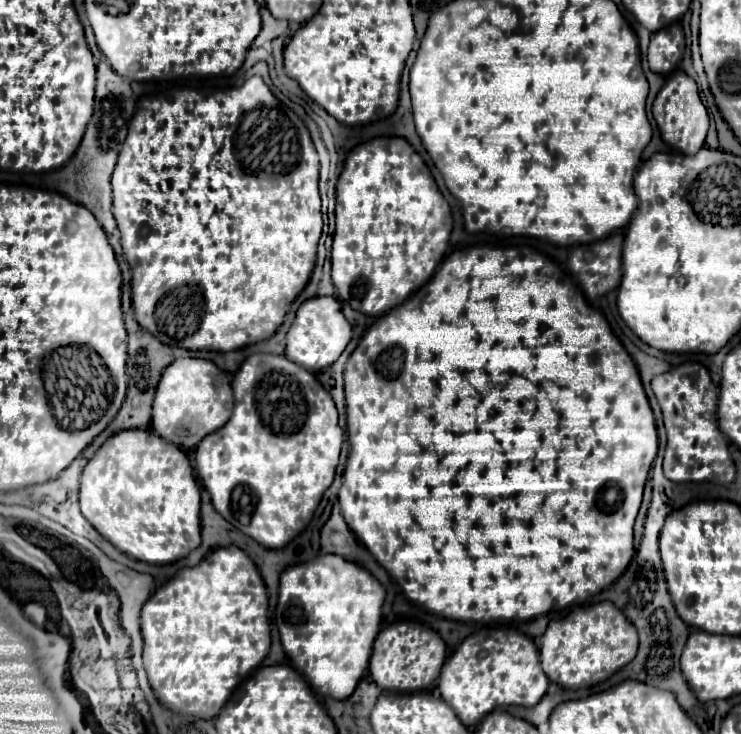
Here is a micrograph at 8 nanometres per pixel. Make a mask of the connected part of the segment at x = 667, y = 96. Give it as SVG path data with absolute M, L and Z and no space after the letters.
M674 70L668 82L664 84L664 88L658 92L654 106L652 106L652 114L660 128L664 142L670 144L672 148L688 156L694 156L704 146L706 132L708 132L708 112L700 100L696 82L690 76L686 76L682 70Z

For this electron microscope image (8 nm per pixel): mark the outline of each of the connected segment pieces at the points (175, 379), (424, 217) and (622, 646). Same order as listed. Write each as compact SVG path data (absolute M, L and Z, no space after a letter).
M178 358L162 374L152 412L152 428L164 440L180 446L194 448L204 436L222 428L234 408L230 376L214 362L202 358Z
M374 138L356 146L336 184L336 232L332 244L332 282L342 302L366 314L380 316L422 288L440 264L452 230L452 212L440 194L428 166L404 138Z
M600 602L588 608L578 606L566 618L548 624L546 634L540 640L540 664L544 674L562 688L594 686L632 662L636 650L636 628L612 602Z

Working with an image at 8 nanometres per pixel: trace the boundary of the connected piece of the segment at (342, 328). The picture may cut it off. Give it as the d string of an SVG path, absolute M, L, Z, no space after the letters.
M316 296L302 302L296 312L296 318L286 334L286 358L310 372L322 372L338 360L350 338L352 328L342 314L340 302L334 296Z

